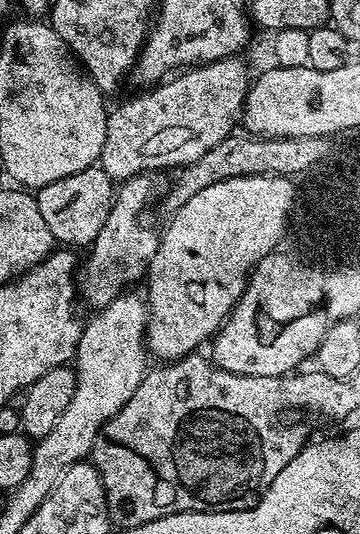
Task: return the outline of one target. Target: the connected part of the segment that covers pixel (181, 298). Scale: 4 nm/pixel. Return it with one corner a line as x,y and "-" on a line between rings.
239,176
206,190
198,190
194,198
175,209
168,229
160,232
160,245
148,267
146,285
146,311
148,322
144,326
144,339
149,353
157,356
157,361
171,362
193,355
200,343
211,341
227,320
232,307
240,301
240,295
248,285
252,269
262,258
281,247
280,239
288,228
288,215
296,204
293,181
286,176

